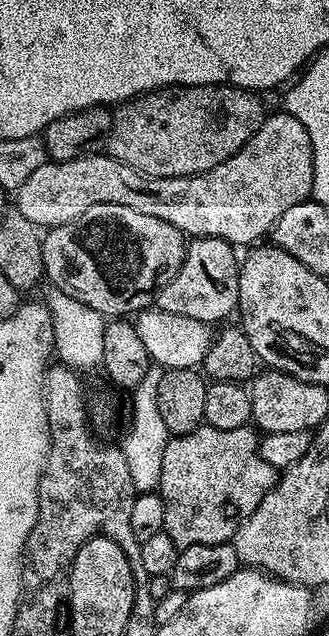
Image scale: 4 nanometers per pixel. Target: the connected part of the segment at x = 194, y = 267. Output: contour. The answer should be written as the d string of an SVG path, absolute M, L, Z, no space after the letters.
M196 236L187 245L187 253L183 259L181 270L173 279L160 288L157 293L157 308L160 312L181 314L181 318L197 318L197 322L205 322L212 326L218 325L218 320L223 320L227 315L234 313L239 306L239 265L240 257L235 257L236 249L229 242L221 238Z

